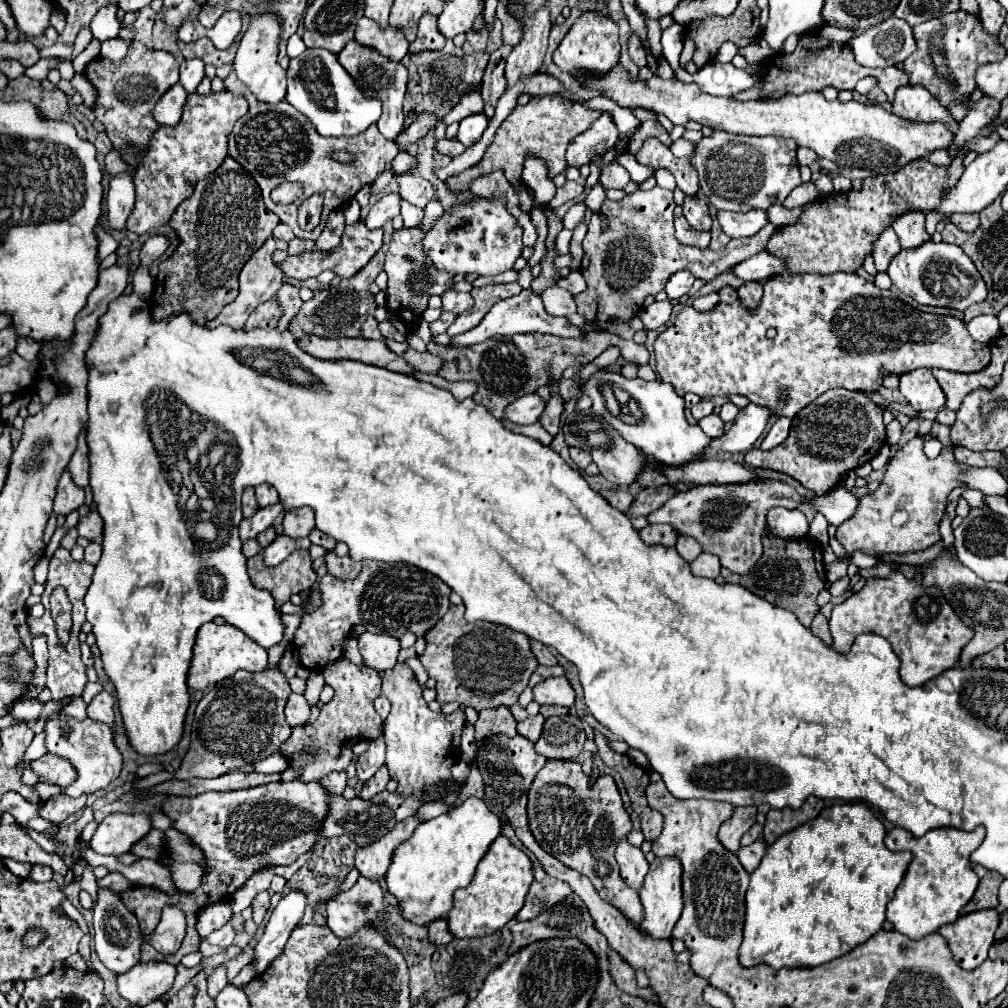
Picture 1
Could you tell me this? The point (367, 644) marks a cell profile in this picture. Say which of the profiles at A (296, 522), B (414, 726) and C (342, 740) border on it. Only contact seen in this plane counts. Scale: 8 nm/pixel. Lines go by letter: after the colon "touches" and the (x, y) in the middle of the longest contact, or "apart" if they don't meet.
A: apart
B: touches (389, 669)
C: touches (372, 668)

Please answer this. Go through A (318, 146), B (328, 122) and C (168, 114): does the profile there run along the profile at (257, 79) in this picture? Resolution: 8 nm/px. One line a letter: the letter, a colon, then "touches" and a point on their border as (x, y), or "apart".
A: touches (252, 92)
B: touches (286, 85)
C: apart

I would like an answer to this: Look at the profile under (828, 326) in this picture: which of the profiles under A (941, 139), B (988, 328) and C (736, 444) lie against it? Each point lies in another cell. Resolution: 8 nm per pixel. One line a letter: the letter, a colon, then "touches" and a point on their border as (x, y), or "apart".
A: apart
B: touches (973, 337)
C: touches (762, 404)

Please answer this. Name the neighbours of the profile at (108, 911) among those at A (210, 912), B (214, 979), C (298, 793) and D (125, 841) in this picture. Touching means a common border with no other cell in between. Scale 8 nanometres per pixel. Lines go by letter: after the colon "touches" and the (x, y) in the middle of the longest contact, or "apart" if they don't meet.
A: apart
B: apart
C: touches (137, 922)
D: apart

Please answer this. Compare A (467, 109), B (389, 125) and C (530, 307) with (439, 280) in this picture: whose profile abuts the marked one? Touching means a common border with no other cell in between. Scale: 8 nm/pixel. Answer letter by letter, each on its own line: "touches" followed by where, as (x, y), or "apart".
A: apart
B: apart
C: apart

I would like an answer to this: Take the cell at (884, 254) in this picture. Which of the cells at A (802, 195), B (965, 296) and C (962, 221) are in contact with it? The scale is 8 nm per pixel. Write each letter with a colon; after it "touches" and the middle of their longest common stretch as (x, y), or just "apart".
A: apart
B: touches (891, 261)
C: apart

